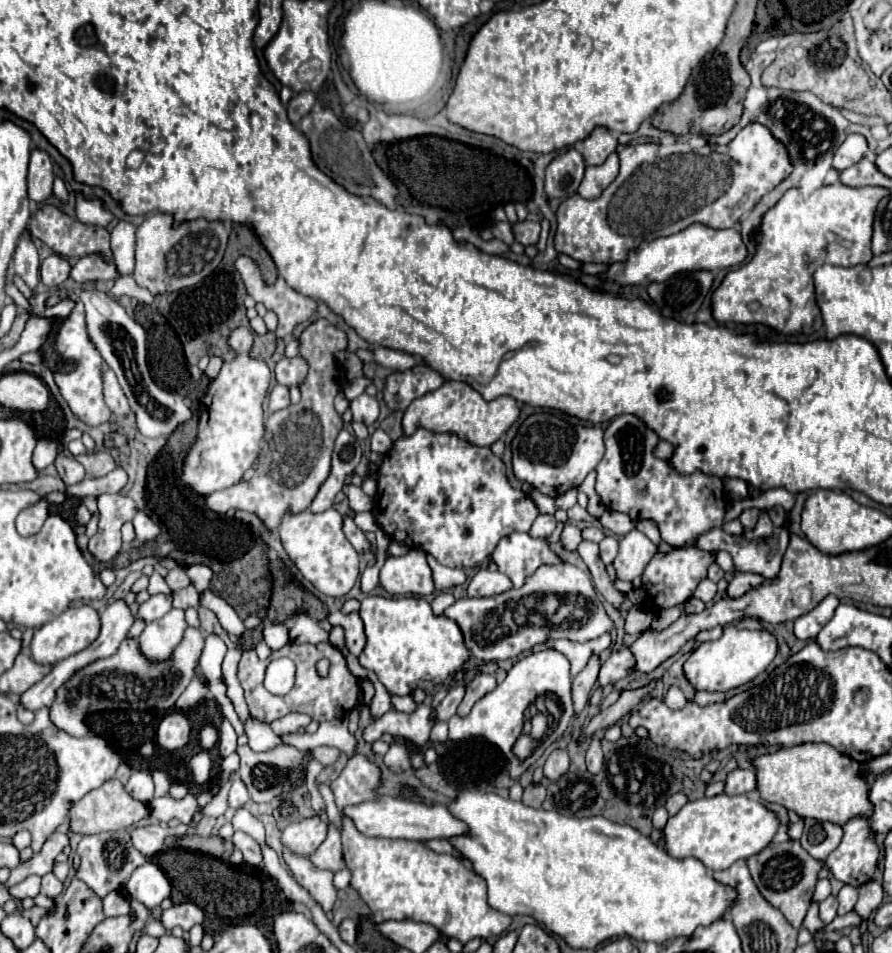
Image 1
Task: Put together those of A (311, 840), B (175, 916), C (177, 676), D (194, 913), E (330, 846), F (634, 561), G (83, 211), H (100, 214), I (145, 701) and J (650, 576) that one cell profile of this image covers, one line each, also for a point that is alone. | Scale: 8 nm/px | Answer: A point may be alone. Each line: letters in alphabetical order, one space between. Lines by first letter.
A
B D
C I
E
F
G H
J

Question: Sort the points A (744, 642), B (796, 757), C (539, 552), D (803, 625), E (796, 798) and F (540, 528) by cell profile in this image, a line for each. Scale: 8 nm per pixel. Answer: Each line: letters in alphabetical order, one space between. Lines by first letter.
A
B E
C
D
F

